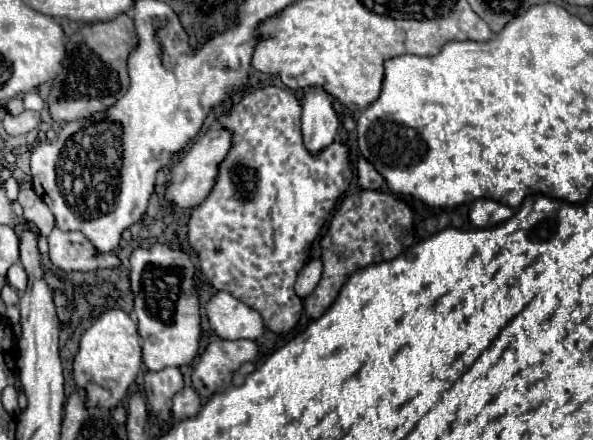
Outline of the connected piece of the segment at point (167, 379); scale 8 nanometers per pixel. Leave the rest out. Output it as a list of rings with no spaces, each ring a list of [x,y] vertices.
[[[164,368],[162,372],[146,372],[144,392],[152,414],[160,420],[170,418],[172,396],[184,388],[184,380],[178,368]]]

